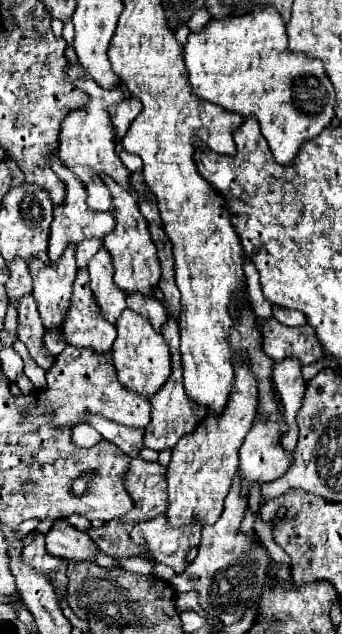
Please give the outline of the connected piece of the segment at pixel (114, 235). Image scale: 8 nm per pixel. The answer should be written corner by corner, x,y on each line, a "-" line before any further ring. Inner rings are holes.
102,176
102,182
108,186
108,190
112,194
114,218
116,218
114,230
110,234
106,234
106,238
104,238
104,248
108,250
108,254
112,258
112,266
114,266
114,282
126,294
140,292
140,294
154,296
154,288
158,284
162,268
158,266
158,258
156,258
156,250
150,242
148,226
146,226
142,214
138,214
138,206
134,202
134,196
124,186
114,182
110,176

